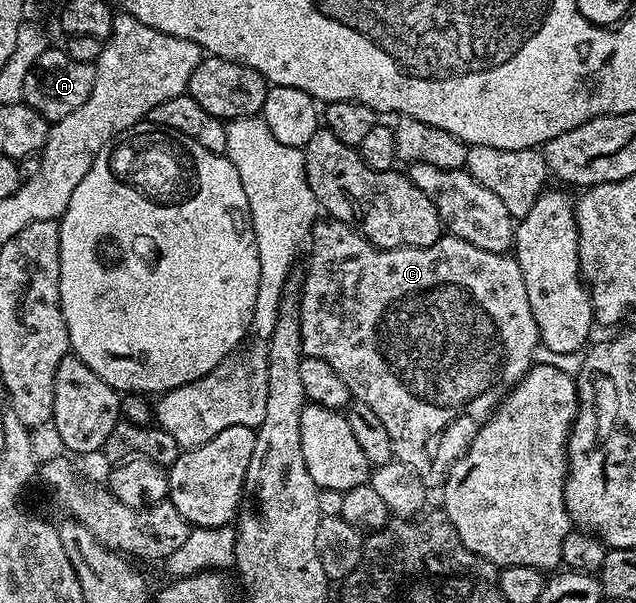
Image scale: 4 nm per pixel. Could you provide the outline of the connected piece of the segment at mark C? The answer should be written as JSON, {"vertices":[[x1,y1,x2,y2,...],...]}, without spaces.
{"vertices":[[318,219,313,222,307,251,308,249,309,270,304,270,301,283,302,354,323,359,323,363,331,363,339,379,347,383,350,394,367,407,371,407,371,411,379,415,383,427,387,427,387,435,391,435,394,458,411,467,411,471,415,471,415,475,419,475,426,486,440,486,449,474,453,462,459,460,467,451,471,439,475,439,481,425,497,408,499,394,511,392,523,380,527,370,535,364,533,352,539,348,537,324,535,315,531,315,531,303,527,303,527,283,523,283,523,271,519,271,516,256,483,251,483,247,475,247,475,243,452,235,442,235,434,245,418,249,377,249,363,234,356,233,347,223,332,219]]}

